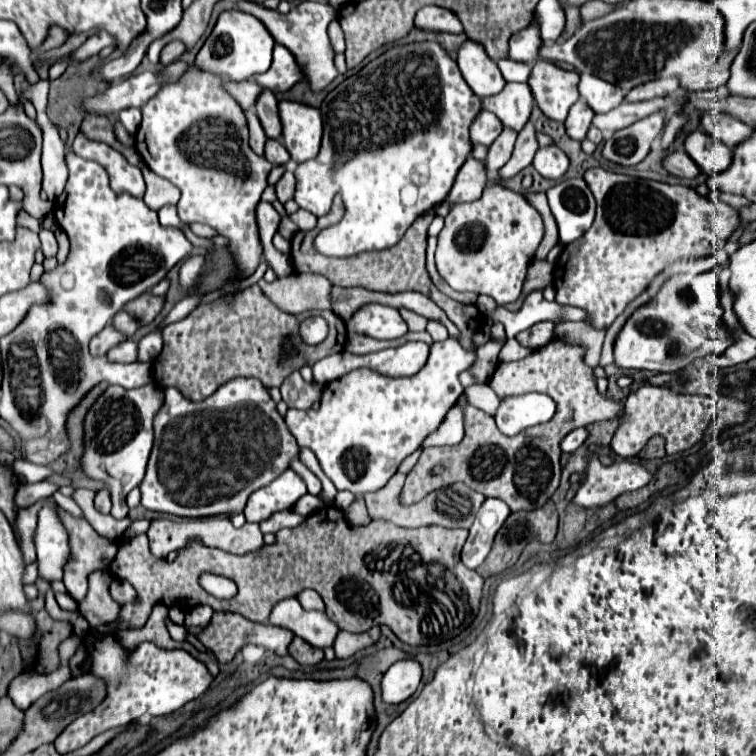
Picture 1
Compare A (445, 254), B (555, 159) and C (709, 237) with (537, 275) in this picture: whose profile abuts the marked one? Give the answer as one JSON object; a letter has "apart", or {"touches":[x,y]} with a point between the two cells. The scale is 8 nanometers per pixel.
{"A":{"touches":[529,267]},"B":"apart","C":{"touches":[552,274]}}

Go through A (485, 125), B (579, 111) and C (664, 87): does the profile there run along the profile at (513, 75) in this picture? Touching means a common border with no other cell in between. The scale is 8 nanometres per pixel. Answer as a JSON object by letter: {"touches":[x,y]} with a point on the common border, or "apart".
{"A":"apart","B":"apart","C":"apart"}

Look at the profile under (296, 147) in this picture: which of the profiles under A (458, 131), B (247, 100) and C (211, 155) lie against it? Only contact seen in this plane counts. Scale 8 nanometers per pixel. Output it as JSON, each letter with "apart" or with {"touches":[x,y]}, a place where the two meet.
{"A":{"touches":[321,140]},"B":"apart","C":"apart"}

